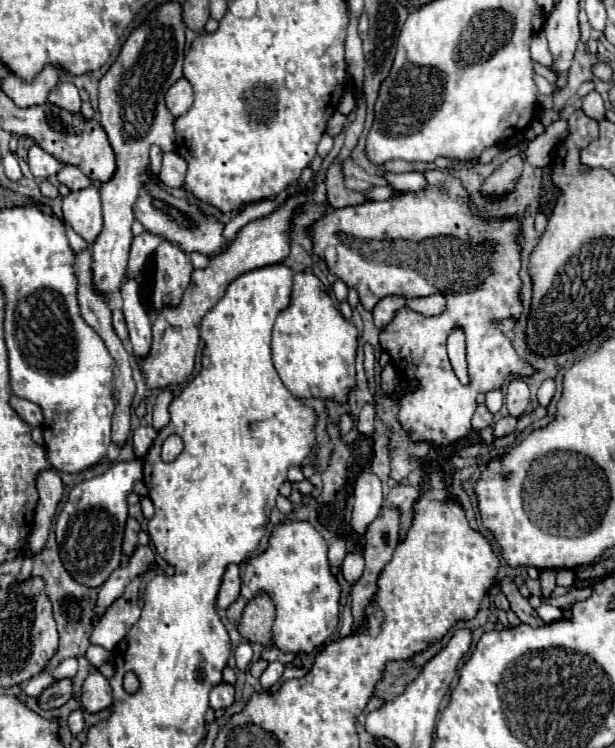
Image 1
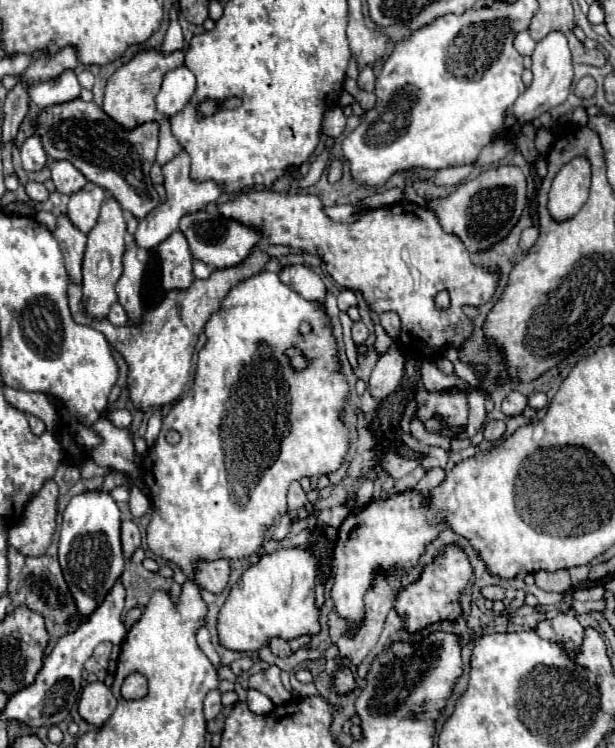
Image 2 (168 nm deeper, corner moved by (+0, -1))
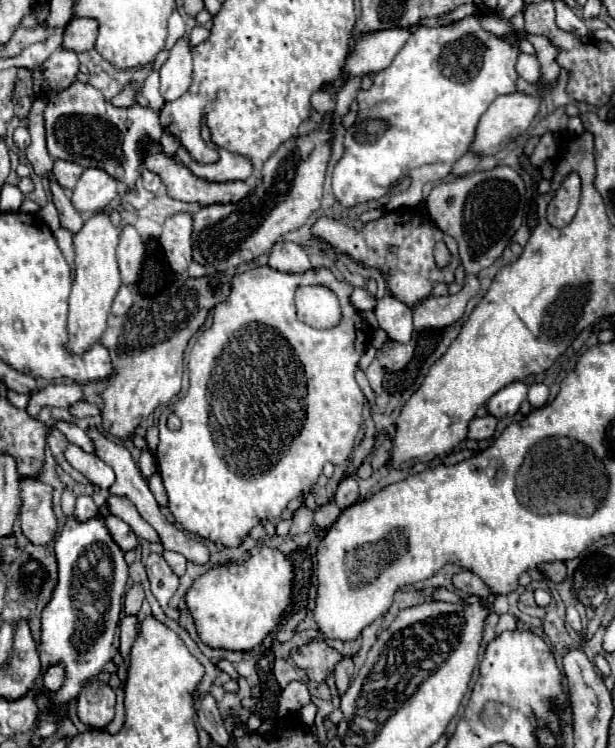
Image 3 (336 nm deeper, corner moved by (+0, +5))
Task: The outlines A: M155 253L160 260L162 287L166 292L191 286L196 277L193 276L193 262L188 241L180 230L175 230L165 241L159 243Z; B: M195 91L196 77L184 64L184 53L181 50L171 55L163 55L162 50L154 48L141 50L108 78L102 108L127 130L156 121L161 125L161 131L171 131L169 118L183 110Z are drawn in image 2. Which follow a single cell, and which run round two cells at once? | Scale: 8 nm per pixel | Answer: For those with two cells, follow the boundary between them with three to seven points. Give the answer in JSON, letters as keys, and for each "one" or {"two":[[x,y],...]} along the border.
{"A":"one","B":{"two":[[183,64],[171,68],[162,77],[159,90],[154,98],[155,107],[168,118]]}}

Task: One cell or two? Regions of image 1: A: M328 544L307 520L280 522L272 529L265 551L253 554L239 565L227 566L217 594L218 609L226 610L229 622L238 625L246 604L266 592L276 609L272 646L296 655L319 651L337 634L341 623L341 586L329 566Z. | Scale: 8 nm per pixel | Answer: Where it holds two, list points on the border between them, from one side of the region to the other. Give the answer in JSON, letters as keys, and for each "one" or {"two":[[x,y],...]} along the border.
{"A":{"two":[[238,565],[240,578],[239,593],[226,609]]}}

